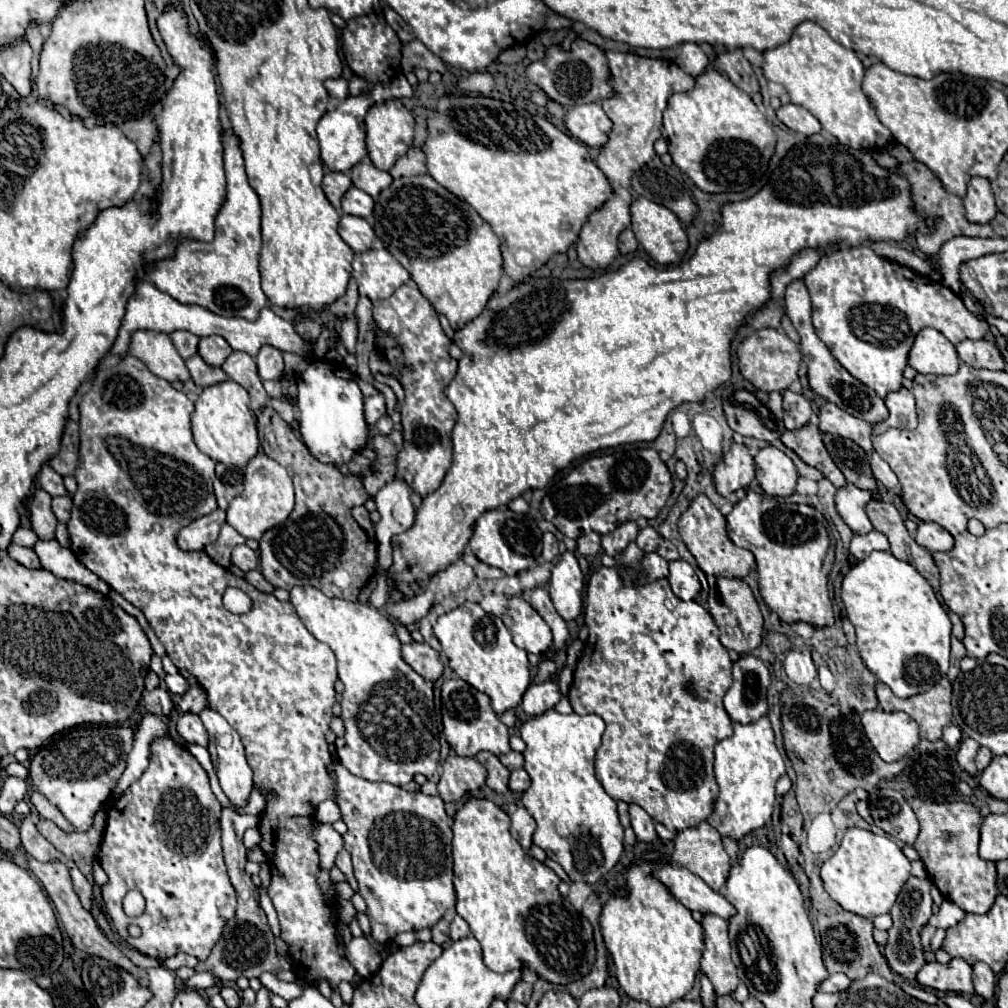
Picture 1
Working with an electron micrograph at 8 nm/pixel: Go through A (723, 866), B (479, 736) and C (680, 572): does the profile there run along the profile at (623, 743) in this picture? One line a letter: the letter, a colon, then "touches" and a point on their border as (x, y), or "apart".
A: touches (692, 826)
B: apart
C: touches (675, 594)

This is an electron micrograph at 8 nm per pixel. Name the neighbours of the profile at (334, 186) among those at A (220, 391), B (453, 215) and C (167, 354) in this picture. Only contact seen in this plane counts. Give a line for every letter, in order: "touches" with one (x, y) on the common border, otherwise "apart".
A: apart
B: apart
C: apart

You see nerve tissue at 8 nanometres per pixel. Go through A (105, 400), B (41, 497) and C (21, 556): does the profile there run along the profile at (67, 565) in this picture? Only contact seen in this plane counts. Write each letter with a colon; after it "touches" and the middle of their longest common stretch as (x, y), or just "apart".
A: touches (89, 569)
B: touches (46, 539)
C: touches (37, 556)

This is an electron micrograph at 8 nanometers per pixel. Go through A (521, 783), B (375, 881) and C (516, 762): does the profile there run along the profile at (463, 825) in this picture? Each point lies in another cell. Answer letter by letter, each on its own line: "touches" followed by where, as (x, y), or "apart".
A: apart
B: touches (452, 868)
C: apart

